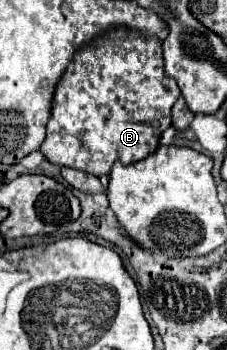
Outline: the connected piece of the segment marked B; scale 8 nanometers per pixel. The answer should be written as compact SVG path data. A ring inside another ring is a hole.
M115 25L91 39L85 49L75 51L73 61L55 87L47 139L41 145L45 159L101 177L111 171L115 161L131 165L155 153L161 133L171 125L171 107L181 95L175 79L165 75L161 41ZM81 53L87 53L87 59L93 55L91 67L79 65Z

